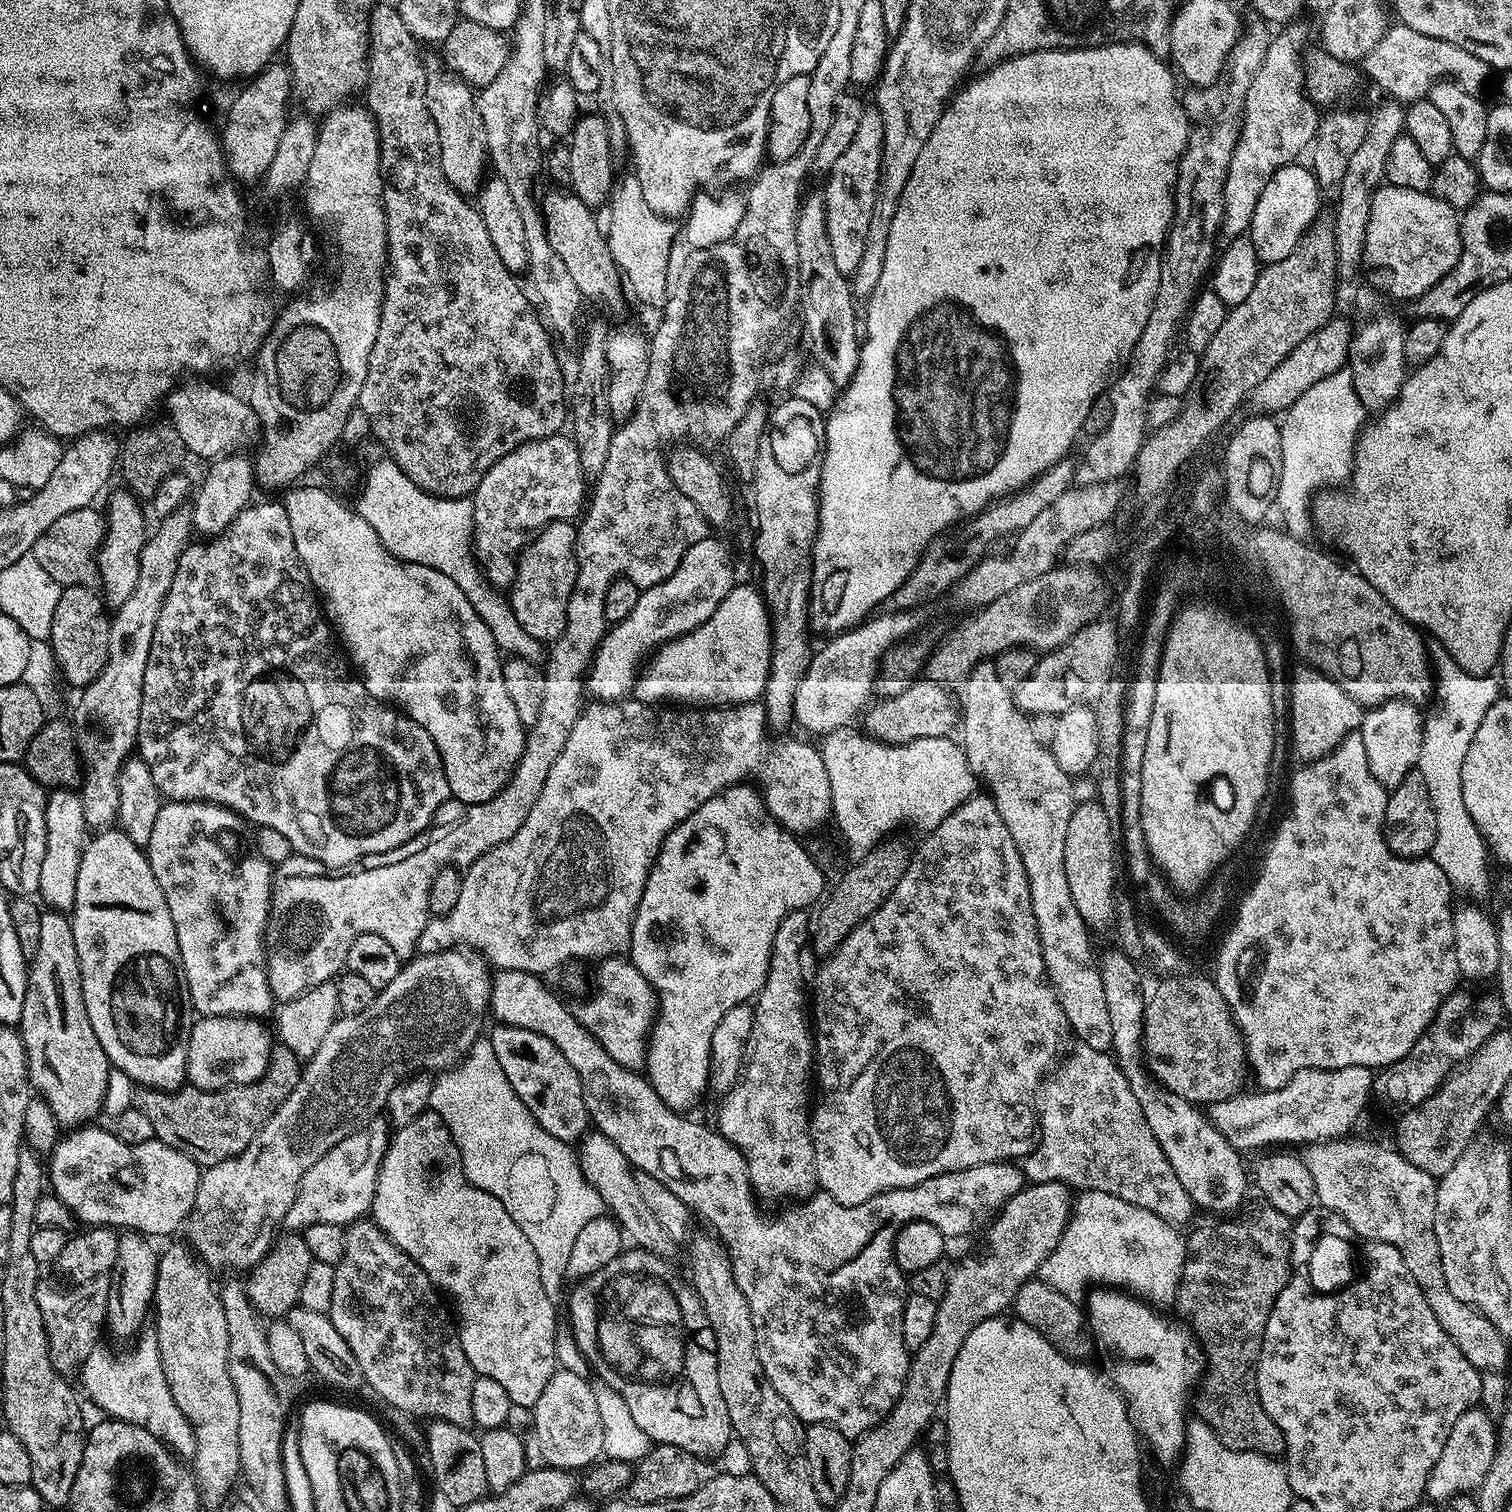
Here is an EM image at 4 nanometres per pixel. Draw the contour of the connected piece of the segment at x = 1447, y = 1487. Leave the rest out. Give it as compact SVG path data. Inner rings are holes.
M1477 1406L1468 1408L1458 1418L1458 1422L1454 1422L1450 1438L1446 1438L1446 1446L1442 1446L1442 1455L1438 1462L1434 1462L1434 1470L1430 1470L1426 1493L1429 1501L1447 1502L1458 1493L1472 1494L1479 1489L1496 1453L1498 1424L1492 1415L1489 1409Z

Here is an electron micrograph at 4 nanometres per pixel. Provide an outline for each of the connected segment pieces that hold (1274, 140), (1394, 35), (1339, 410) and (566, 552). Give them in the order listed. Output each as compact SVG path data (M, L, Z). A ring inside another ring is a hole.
M1273 35L1268 42L1266 58L1262 58L1262 66L1258 66L1258 74L1254 74L1254 82L1250 82L1250 90L1246 93L1244 121L1238 138L1238 146L1234 146L1234 155L1230 157L1230 170L1226 170L1226 186L1224 187L1224 213L1220 223L1220 236L1230 241L1236 236L1243 236L1252 227L1254 209L1258 206L1262 190L1276 176L1277 170L1295 165L1300 151L1307 149L1316 136L1316 128L1320 124L1321 113L1317 105L1308 98L1304 86L1304 65L1302 52L1288 36Z
M1399 22L1385 31L1378 46L1374 46L1374 50L1364 57L1362 67L1382 91L1388 92L1384 94L1401 102L1425 99L1429 88L1445 78L1456 81L1468 92L1480 94L1490 75L1488 64L1482 62L1482 58L1474 58L1474 54L1462 50L1462 46L1430 38L1430 34L1418 34L1418 30L1410 30L1410 26Z
M1351 367L1314 382L1298 402L1289 406L1279 421L1282 442L1282 474L1275 503L1284 515L1283 527L1300 530L1310 524L1312 487L1323 480L1340 480L1349 475L1356 453L1358 433L1366 422L1364 403L1358 398ZM1312 492L1312 493L1311 493ZM1309 495L1309 496L1308 496Z
M551 520L525 543L516 561L516 574L510 583L510 603L514 618L522 622L522 630L535 640L557 640L566 626L566 606L576 588L576 530L575 523Z

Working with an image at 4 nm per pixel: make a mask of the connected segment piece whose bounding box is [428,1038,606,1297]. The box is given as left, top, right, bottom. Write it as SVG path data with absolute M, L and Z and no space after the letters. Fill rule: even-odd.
M478 1038L455 1066L441 1071L432 1081L428 1107L437 1112L446 1122L450 1134L460 1151L462 1166L466 1178L474 1186L494 1194L502 1206L506 1206L506 1214L522 1226L522 1234L530 1238L530 1246L534 1246L534 1254L538 1254L538 1274L542 1274L542 1290L555 1297L556 1287L564 1276L566 1261L570 1258L570 1250L574 1246L574 1238L594 1218L605 1215L606 1207L598 1190L584 1176L580 1166L580 1157L573 1145L566 1140L554 1138L554 1134L546 1134L542 1126L526 1110L522 1098L514 1094L514 1086L510 1086L510 1078L502 1071L502 1065L494 1054L491 1039Z

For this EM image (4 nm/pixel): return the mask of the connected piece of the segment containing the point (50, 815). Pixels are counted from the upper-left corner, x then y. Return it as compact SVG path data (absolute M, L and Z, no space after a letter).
M52 790L44 802L46 814L46 858L42 858L42 875L38 877L39 899L45 900L49 909L71 913L78 894L78 866L84 853L88 823L82 814L82 802L72 790Z

